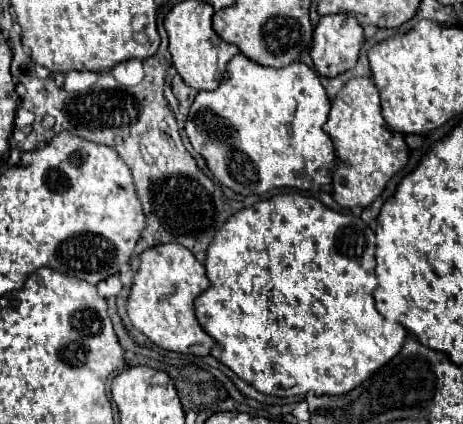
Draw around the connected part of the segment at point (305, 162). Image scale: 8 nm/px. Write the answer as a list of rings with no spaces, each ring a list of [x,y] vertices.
[[[237,54],[227,64],[227,74],[217,90],[197,92],[187,116],[185,132],[193,148],[207,160],[207,166],[215,178],[237,194],[259,196],[273,188],[327,188],[332,182],[327,170],[335,166],[337,160],[335,146],[331,144],[327,132],[323,132],[329,110],[331,100],[311,66],[295,62],[287,68],[267,68]]]

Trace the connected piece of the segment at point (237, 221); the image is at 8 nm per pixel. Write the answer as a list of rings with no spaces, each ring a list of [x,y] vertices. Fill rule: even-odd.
[[[297,192],[289,194],[277,194],[269,200],[257,202],[237,214],[233,214],[223,228],[215,234],[209,250],[207,250],[207,278],[209,278],[209,288],[195,300],[195,314],[203,330],[217,340],[217,346],[211,350],[211,354],[231,368],[241,380],[249,382],[263,394],[273,394],[273,396],[303,396],[307,392],[319,394],[319,396],[333,396],[333,394],[347,394],[351,388],[357,388],[371,372],[377,372],[403,348],[403,340],[407,340],[407,330],[401,324],[391,324],[387,322],[375,308],[373,302],[373,278],[375,278],[375,232],[359,218],[353,214],[341,214],[331,208],[327,208],[323,202],[317,198],[307,198]]]

